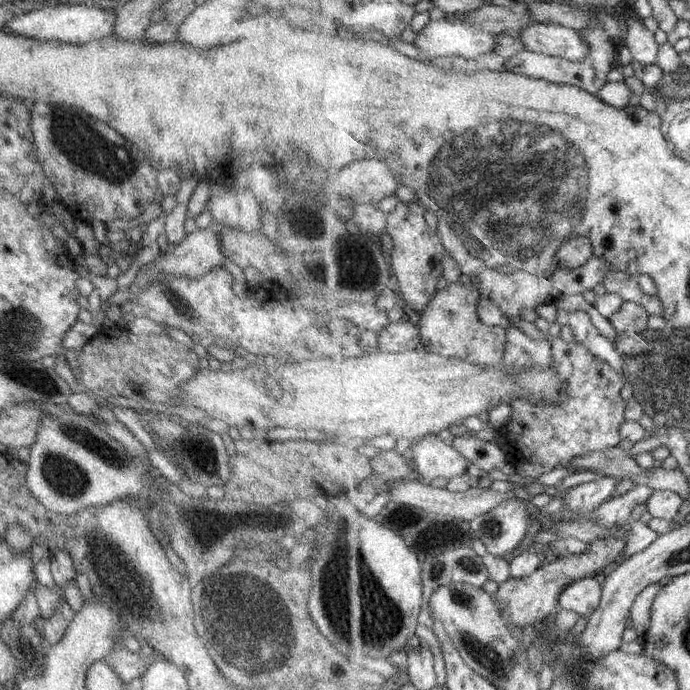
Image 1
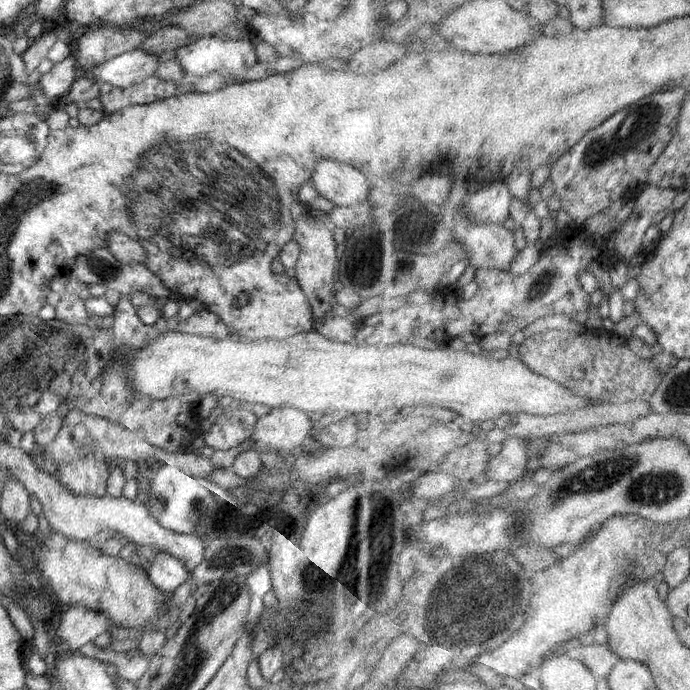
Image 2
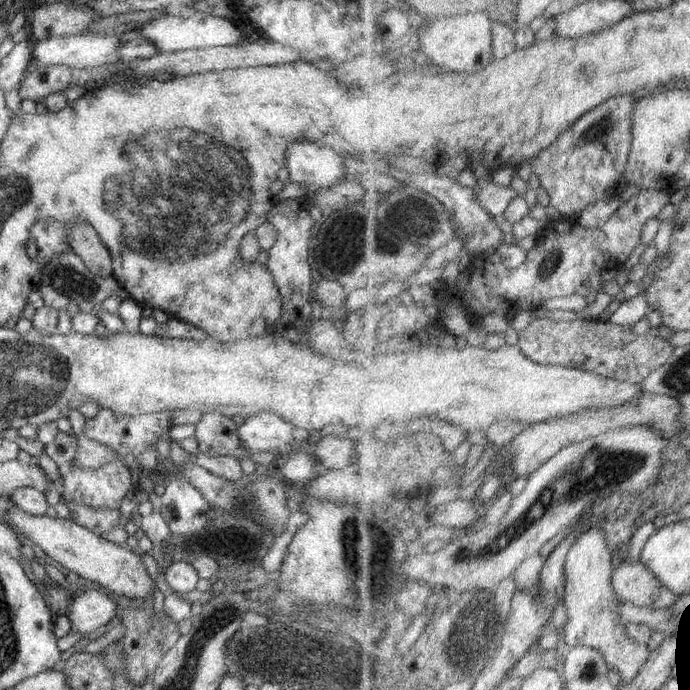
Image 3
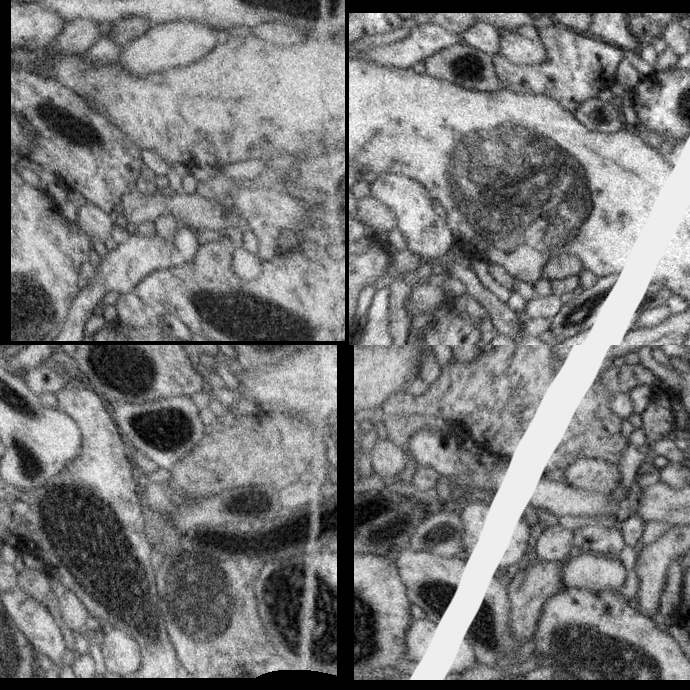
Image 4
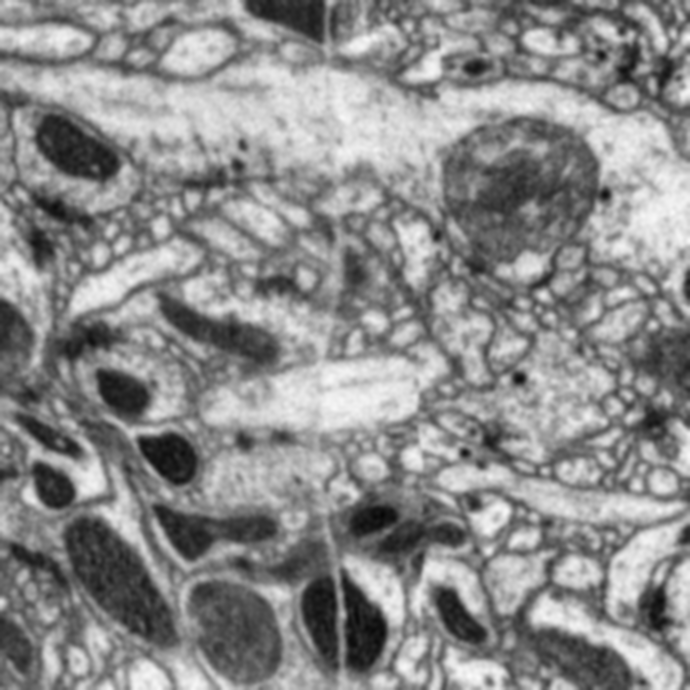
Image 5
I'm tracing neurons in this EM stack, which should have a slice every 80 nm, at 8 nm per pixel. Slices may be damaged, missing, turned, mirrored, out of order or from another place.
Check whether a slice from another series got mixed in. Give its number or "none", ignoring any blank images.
none

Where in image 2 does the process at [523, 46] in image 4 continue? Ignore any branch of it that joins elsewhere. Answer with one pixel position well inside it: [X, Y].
[123, 71]

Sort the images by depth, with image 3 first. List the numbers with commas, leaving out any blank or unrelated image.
3, 2, 1, 5, 4

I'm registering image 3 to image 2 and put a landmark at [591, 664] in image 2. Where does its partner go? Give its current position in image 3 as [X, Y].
[554, 662]

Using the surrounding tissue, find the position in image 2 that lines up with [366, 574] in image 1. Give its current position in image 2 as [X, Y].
[352, 556]

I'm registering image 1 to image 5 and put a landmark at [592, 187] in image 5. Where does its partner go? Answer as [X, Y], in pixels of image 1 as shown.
[586, 185]

